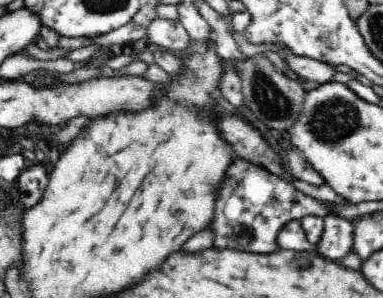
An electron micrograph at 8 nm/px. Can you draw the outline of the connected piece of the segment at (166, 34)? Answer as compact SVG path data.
M156 17L147 28L147 41L150 47L164 47L171 52L184 54L191 48L192 39L181 21Z

